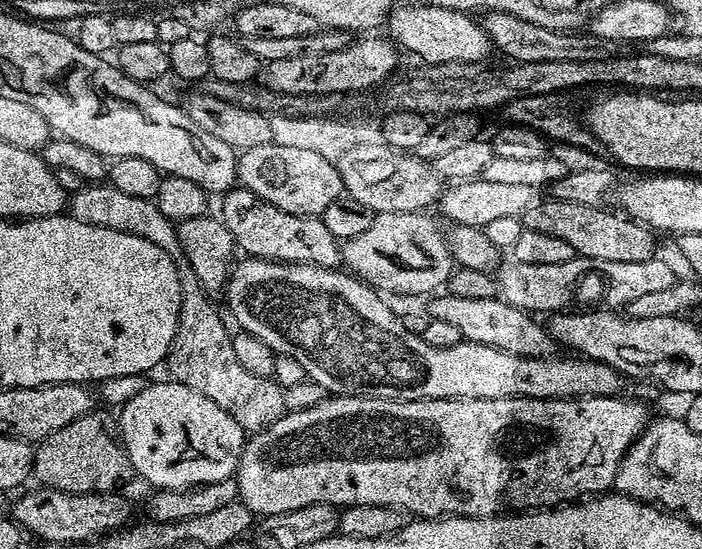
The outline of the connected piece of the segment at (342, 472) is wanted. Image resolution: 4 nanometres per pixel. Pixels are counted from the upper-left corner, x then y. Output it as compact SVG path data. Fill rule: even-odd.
M329 395L322 402L310 406L306 410L297 412L285 411L284 415L276 419L269 428L263 428L260 432L253 432L244 441L244 448L240 451L240 461L236 463L234 473L234 483L236 485L236 495L245 506L257 517L263 518L274 514L286 514L290 510L302 510L302 506L311 504L330 504L339 506L341 509L350 506L390 506L399 508L405 513L416 518L439 518L441 516L494 516L497 513L504 514L509 510L539 510L541 508L554 508L563 505L565 502L575 502L581 498L587 498L597 494L604 494L616 483L616 471L622 462L624 453L628 447L635 442L637 436L643 431L645 424L650 419L650 413L643 408L636 400L620 400L619 395L614 396L582 396L579 398L565 398L563 400L531 400L525 396L511 396L510 398L474 398L473 400L383 400L377 396L333 396Z

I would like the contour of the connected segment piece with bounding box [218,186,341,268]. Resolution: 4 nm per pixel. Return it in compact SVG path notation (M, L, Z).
M233 186L223 193L218 209L224 225L236 239L241 253L258 260L280 260L284 264L313 264L323 268L334 268L341 263L341 245L326 230L319 216L299 216L286 214L270 202L258 198L249 188Z

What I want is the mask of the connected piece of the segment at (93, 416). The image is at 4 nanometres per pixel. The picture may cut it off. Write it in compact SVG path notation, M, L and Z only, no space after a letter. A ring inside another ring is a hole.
M93 410L88 412L82 418L74 418L74 422L70 422L70 426L62 426L62 430L58 430L54 434L50 434L46 439L39 441L35 445L34 455L32 458L32 470L35 476L35 479L40 479L39 482L45 488L53 488L59 492L73 492L74 494L90 494L91 492L116 492L120 490L120 487L127 482L128 479L133 479L134 473L132 471L132 463L130 458L126 454L124 445L120 442L120 437L118 435L118 424L115 419L112 420L107 416L109 413L107 411L99 412L99 410Z

